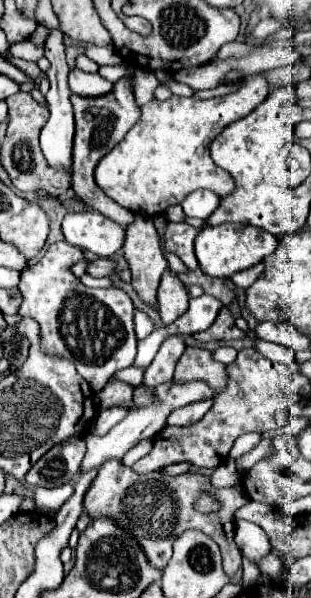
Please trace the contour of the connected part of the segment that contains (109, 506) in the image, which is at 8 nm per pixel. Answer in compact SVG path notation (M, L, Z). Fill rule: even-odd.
M111 461L103 465L93 479L91 487L85 493L83 509L91 519L113 519L117 527L127 531L143 549L145 557L155 569L165 569L171 557L171 547L175 539L187 529L199 529L219 543L223 551L223 567L229 577L241 567L241 555L235 547L235 511L249 501L243 485L235 487L215 487L209 475L185 473L179 477L169 477L161 471L139 475L131 467L125 467L121 461ZM209 495L219 501L219 509L213 513L203 513L195 509L199 497Z

